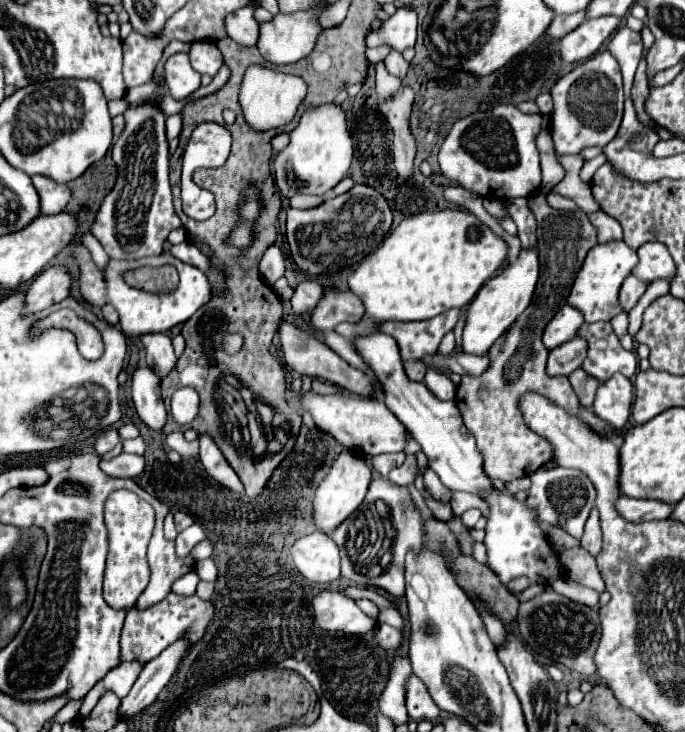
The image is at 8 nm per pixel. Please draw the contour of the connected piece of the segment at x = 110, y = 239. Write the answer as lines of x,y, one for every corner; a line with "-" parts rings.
149,96
129,106
123,116
125,130
111,148
111,158
117,166
117,182
99,206
91,224
91,234
101,242
109,258
115,260
159,256
167,234
175,228
183,228
171,202
165,114
159,108
157,96

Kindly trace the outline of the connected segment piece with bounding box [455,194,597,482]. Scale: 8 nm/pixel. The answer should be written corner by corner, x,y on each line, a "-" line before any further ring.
543,194
529,198
529,208
537,218
537,240
539,240
537,250
541,262
541,276
537,282
533,302
513,322
513,326
491,346
487,354
491,358
491,366
487,368
487,372
483,372
479,378
463,376
455,396
463,422
467,430
477,438
479,450
483,452
487,476
491,480
501,478
503,482
531,476
551,458
551,444
525,426
525,420
517,406
517,398
523,392
527,390
541,392
567,412
571,414
579,412
579,400
573,394
569,380
565,376
551,378
545,374
545,362
549,350
543,346
541,336
553,314
563,304
567,304
567,294
571,292
575,276
583,266
587,252
597,244
595,226
591,226
591,220
585,212
555,210
547,204

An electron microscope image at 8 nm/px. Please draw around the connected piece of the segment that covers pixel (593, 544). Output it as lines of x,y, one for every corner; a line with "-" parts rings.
595,508
591,510
591,516
585,524
585,534
581,538
581,546
591,556
597,556
601,552
601,526
599,526
599,512

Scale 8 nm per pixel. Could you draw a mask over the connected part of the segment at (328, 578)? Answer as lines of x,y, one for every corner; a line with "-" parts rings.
319,530
297,538
291,546
291,556
299,574
303,574
309,582
329,584
341,576
339,548

